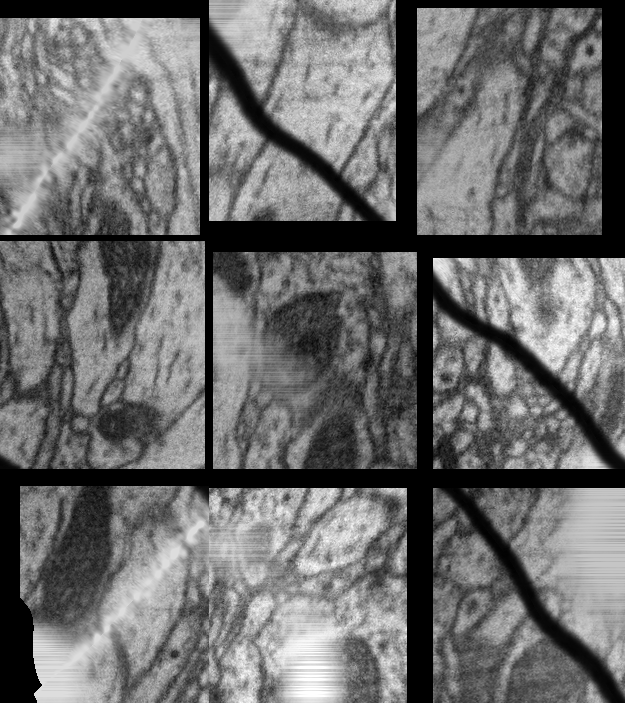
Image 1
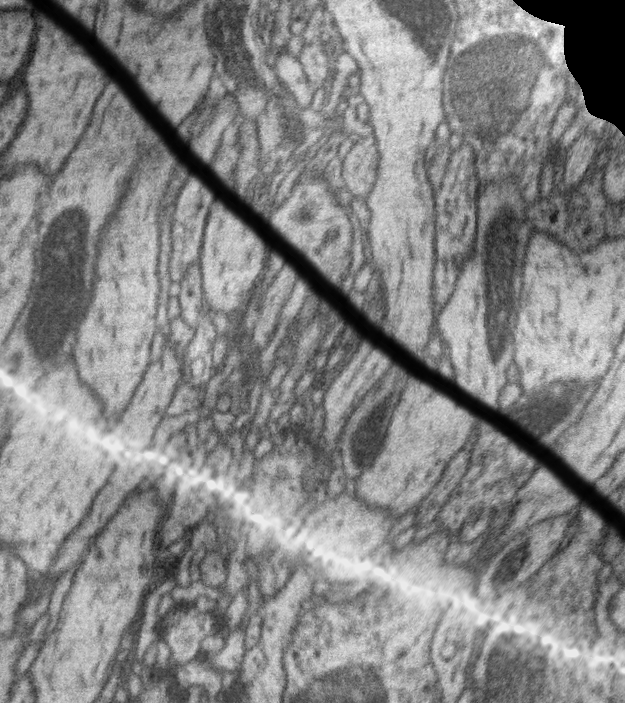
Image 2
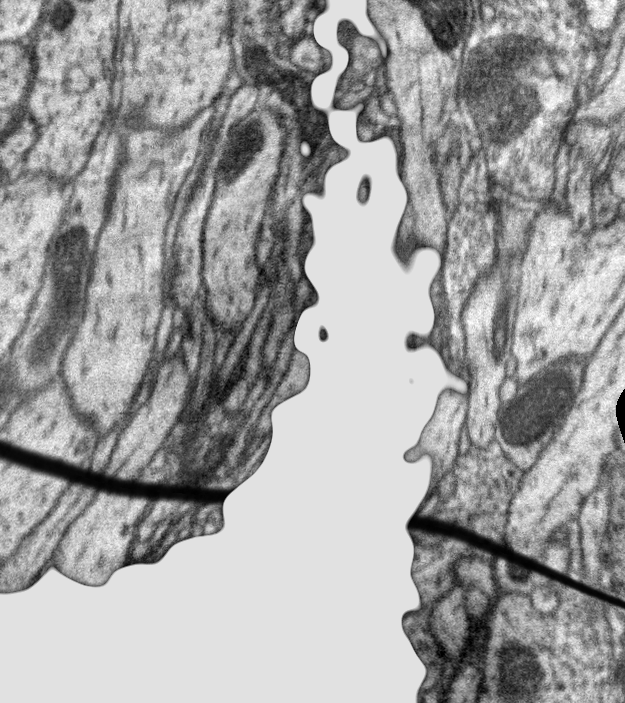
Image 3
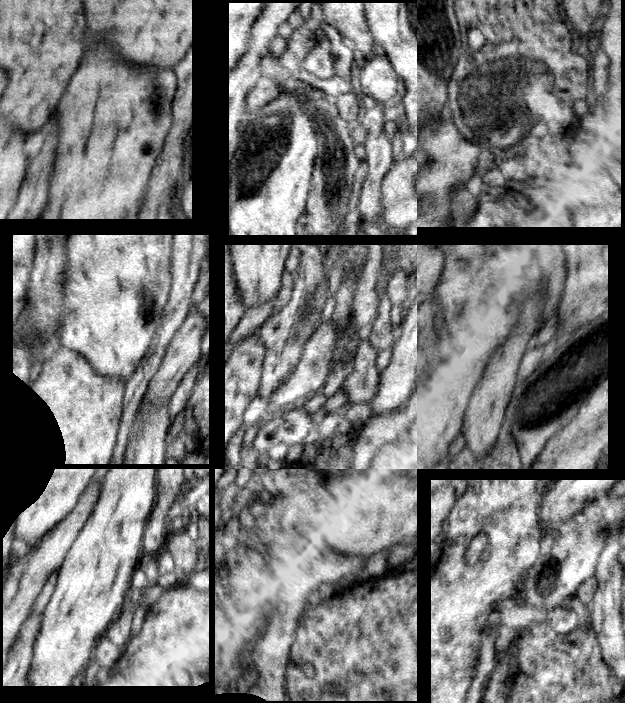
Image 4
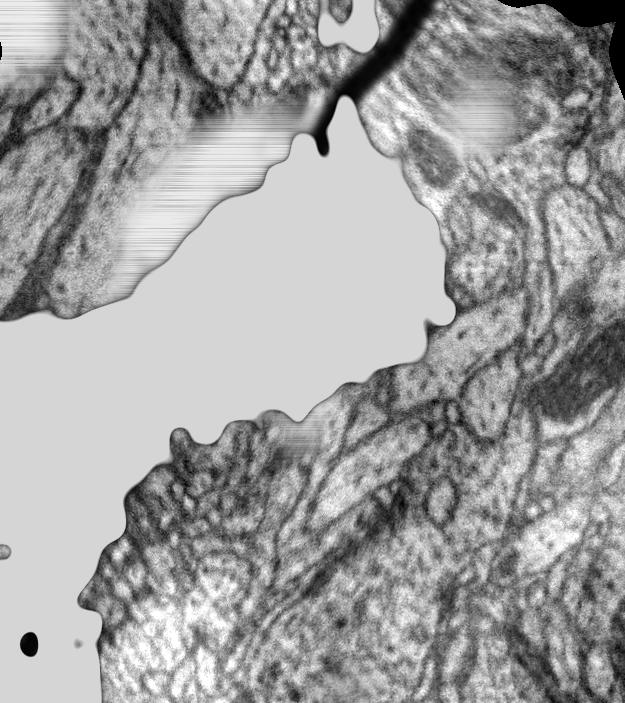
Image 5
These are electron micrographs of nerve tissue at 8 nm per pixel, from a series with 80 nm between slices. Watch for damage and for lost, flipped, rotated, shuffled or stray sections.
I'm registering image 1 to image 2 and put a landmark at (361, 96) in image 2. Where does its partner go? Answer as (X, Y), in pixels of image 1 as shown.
(144, 109)

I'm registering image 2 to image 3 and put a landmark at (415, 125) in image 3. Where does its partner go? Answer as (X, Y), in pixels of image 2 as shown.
(394, 135)

